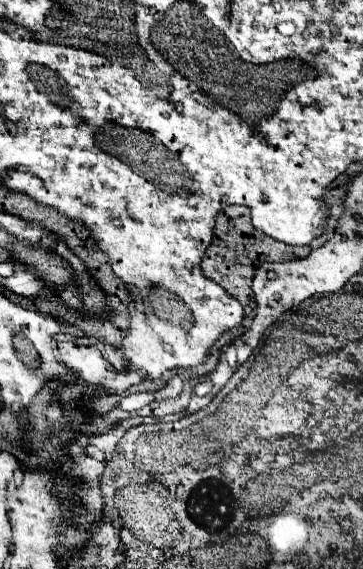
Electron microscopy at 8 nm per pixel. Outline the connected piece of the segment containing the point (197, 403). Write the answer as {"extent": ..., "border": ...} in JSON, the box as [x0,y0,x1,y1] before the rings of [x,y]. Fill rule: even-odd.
{"extent":[184,394,212,415],"border":[[[193,394],[189,406],[187,407],[186,411],[184,412],[184,415],[190,415],[197,411],[199,411],[201,408],[203,409],[206,407],[210,401],[212,400],[211,395],[206,395],[204,397],[199,397],[196,394]]]}

